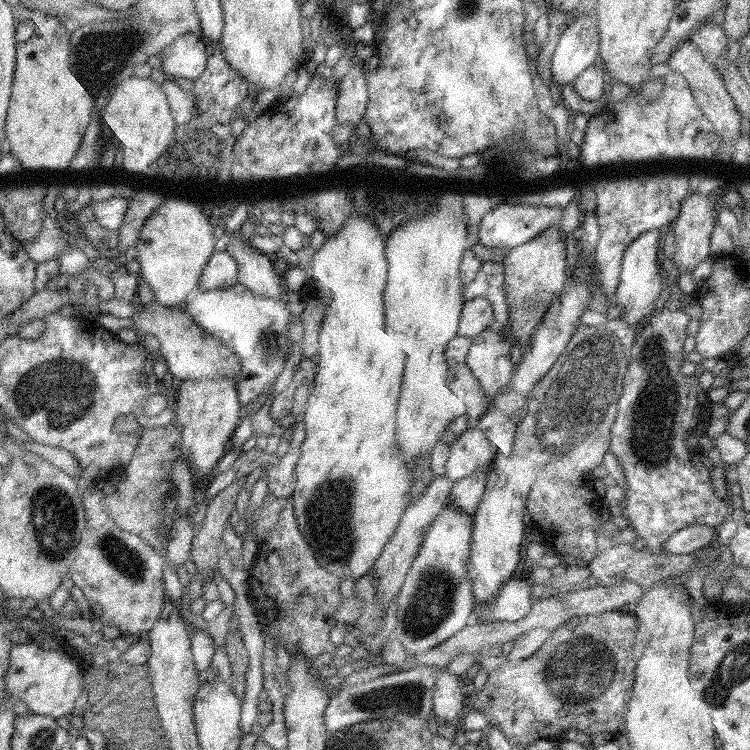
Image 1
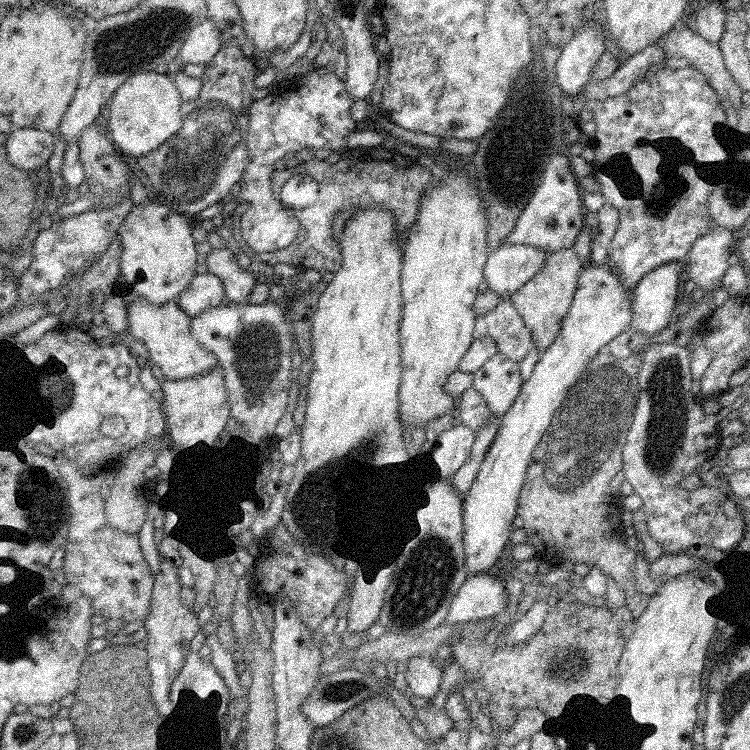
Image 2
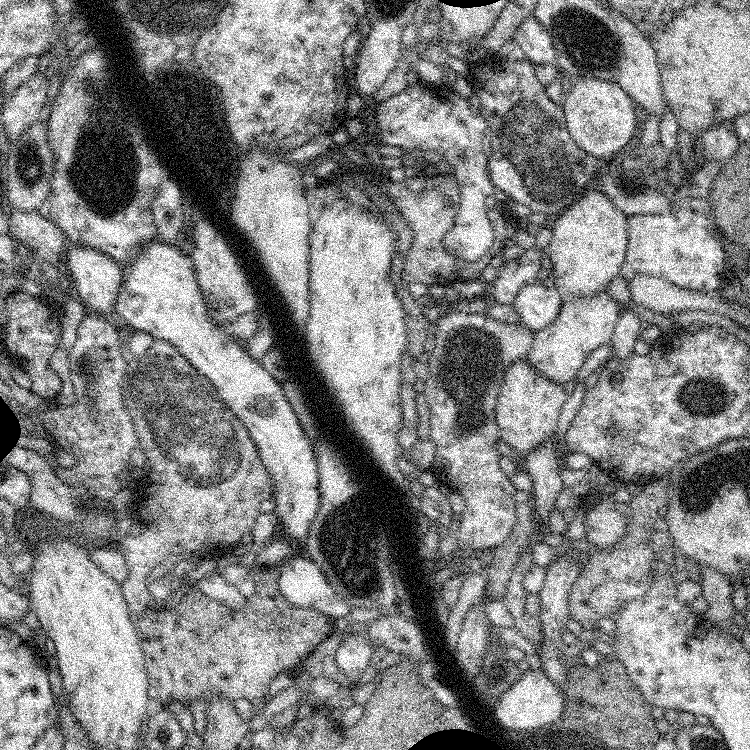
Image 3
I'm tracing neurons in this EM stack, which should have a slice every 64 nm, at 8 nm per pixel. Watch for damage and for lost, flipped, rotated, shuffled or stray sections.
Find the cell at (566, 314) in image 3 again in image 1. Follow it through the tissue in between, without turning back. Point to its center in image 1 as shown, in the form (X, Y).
(188, 352)

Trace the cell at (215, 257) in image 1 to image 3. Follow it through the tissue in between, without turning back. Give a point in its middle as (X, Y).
(539, 306)

